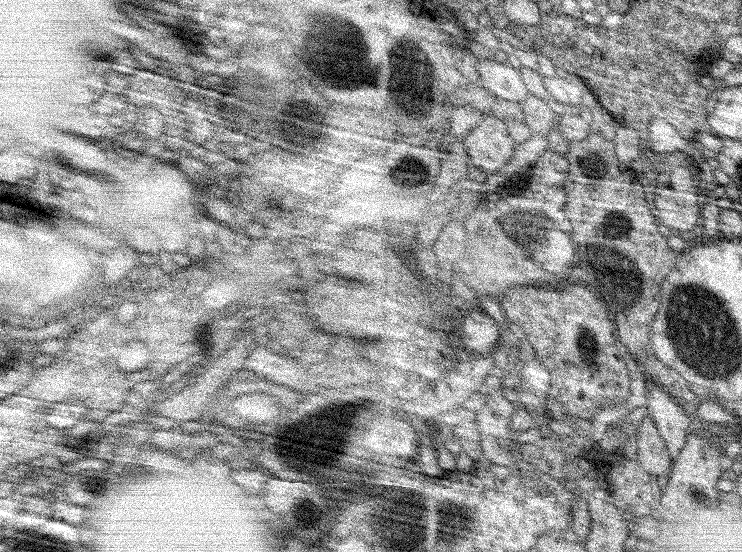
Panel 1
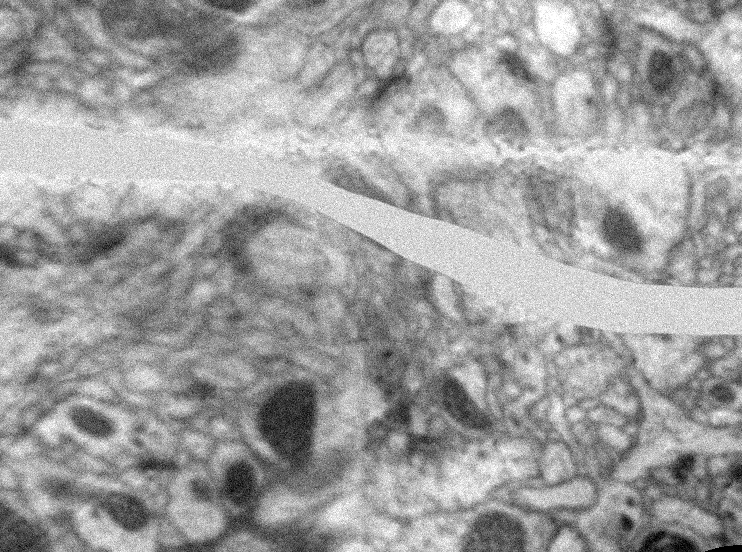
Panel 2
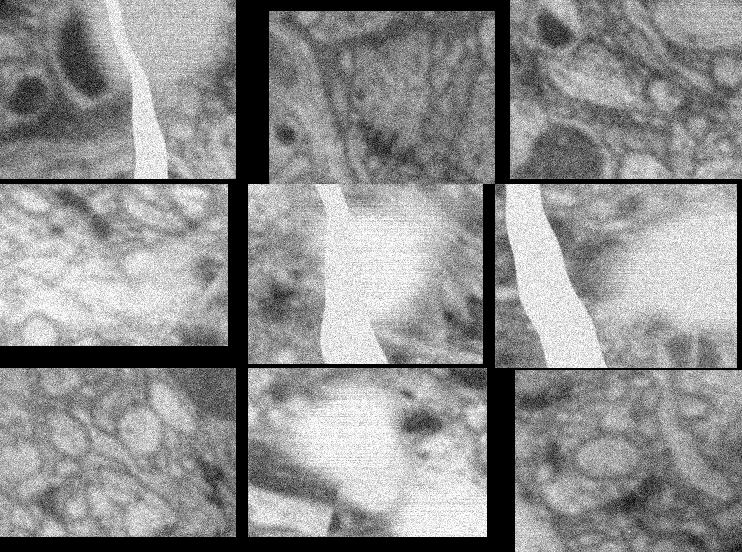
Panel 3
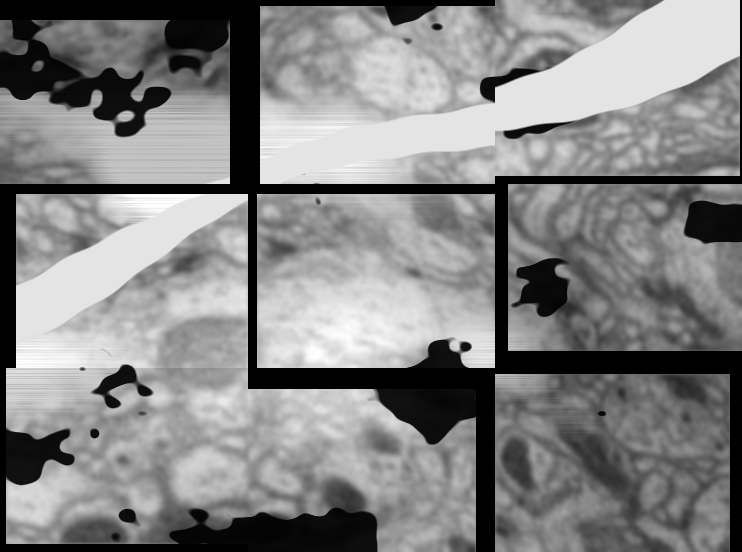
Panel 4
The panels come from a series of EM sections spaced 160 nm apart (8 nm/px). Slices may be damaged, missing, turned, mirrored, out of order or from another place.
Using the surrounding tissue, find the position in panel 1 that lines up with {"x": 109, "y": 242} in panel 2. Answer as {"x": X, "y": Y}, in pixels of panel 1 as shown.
{"x": 192, "y": 274}

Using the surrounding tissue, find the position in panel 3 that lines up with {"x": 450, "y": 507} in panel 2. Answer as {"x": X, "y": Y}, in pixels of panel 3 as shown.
{"x": 515, "y": 103}

